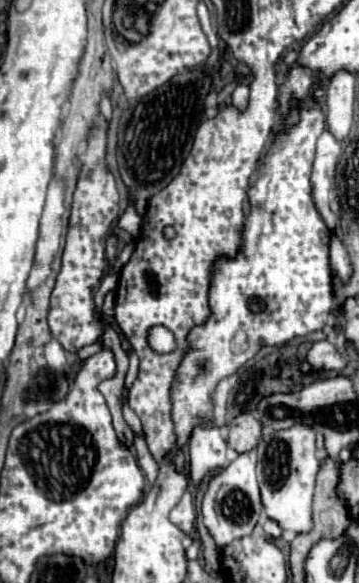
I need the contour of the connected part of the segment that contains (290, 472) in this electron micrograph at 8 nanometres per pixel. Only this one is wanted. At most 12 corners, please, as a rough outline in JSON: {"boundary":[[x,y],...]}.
{"boundary":[[316,432],[262,438],[258,484],[282,530],[312,528]]}

